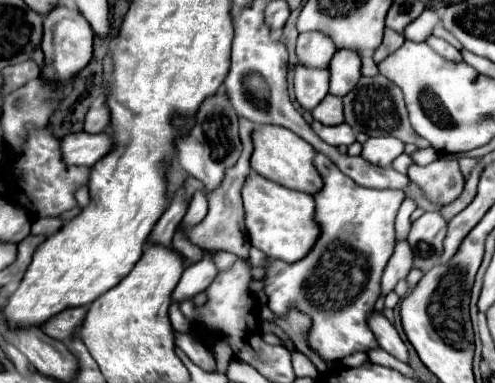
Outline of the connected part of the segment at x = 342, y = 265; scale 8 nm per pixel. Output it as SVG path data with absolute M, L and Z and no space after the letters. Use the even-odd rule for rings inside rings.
M321 153L315 155L313 165L325 183L323 191L315 195L315 221L321 233L315 245L311 247L311 251L303 259L295 263L267 263L263 289L267 293L267 305L277 317L287 315L291 307L311 317L311 329L307 331L309 349L313 349L325 361L341 361L357 351L367 353L379 347L375 335L371 333L367 325L367 319L373 313L373 305L379 297L379 281L381 281L383 269L389 257L393 255L393 247L395 247L393 223L405 195L403 191L397 191L397 189L361 187L355 181L351 181L347 175L343 175L331 163L331 159L323 157Z

